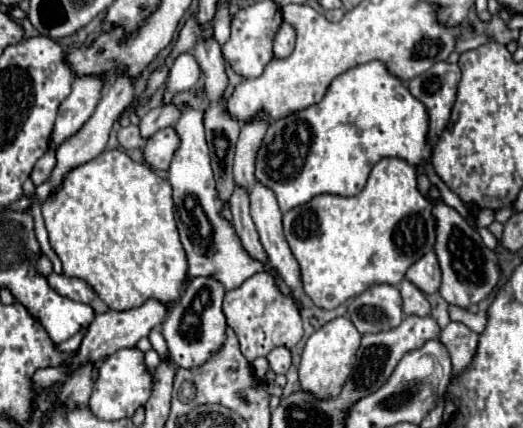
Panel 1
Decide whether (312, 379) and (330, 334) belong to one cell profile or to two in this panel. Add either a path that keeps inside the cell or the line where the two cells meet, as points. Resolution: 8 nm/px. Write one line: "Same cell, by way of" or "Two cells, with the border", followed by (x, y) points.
Same cell, by way of (313, 378)

